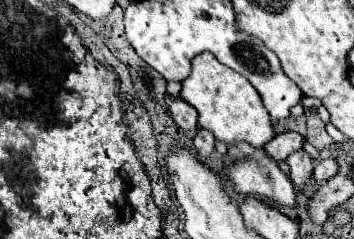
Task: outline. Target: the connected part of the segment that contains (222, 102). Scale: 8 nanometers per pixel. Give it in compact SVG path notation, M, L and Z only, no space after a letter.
M209 52L193 58L191 74L183 80L181 98L189 102L199 112L199 126L213 132L215 140L225 142L227 146L247 142L251 146L263 148L275 138L275 130L267 110L261 106L257 90L235 70L227 70L217 58Z

